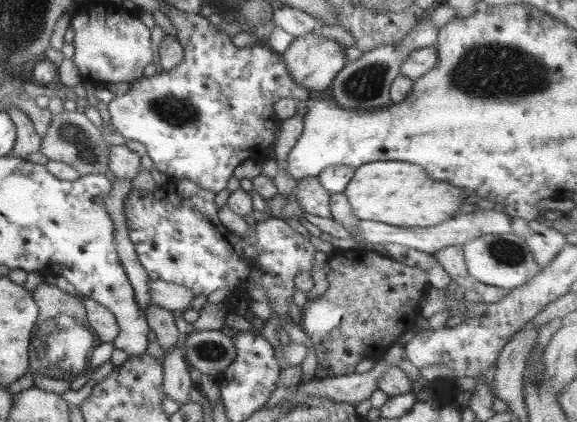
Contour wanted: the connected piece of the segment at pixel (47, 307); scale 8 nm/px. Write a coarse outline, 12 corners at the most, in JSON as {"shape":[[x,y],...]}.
{"shape":[[46,281],[31,294],[39,307],[37,325],[58,314],[89,328],[80,297]]}

